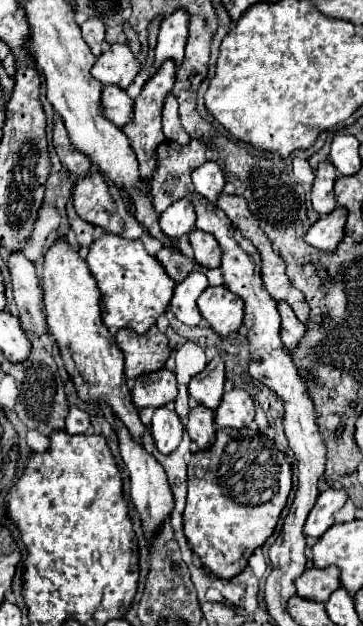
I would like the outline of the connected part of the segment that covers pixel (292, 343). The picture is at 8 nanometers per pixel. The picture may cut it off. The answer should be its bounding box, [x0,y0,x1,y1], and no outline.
[278,303,306,351]

